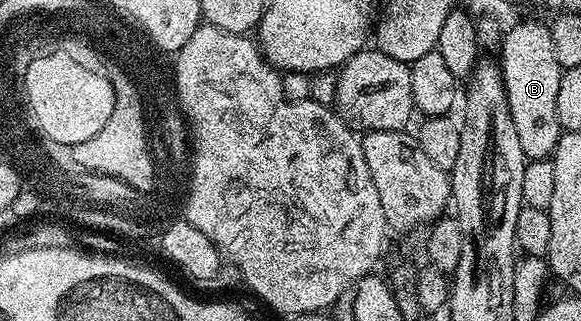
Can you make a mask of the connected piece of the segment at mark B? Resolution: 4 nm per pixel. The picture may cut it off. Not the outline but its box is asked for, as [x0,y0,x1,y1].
[497,22,563,160]

